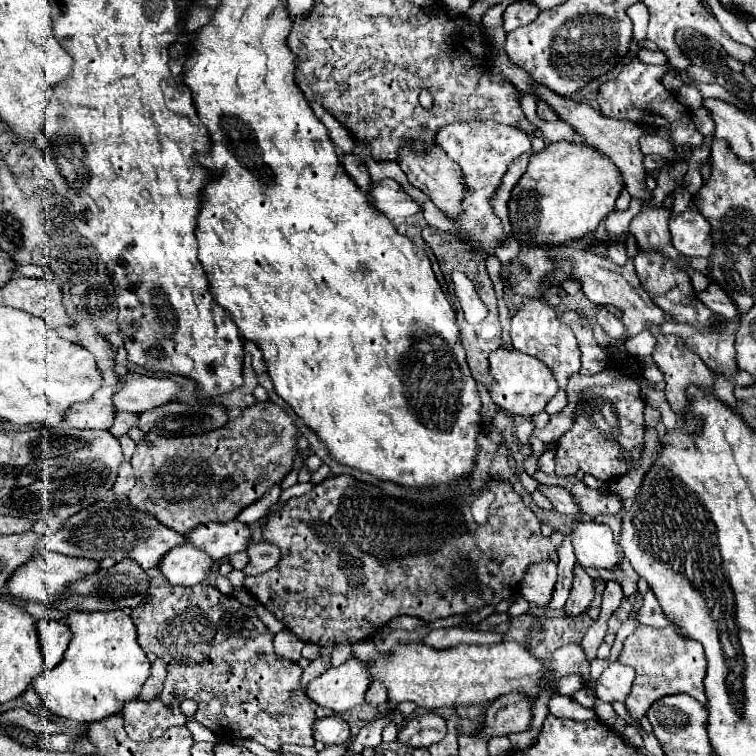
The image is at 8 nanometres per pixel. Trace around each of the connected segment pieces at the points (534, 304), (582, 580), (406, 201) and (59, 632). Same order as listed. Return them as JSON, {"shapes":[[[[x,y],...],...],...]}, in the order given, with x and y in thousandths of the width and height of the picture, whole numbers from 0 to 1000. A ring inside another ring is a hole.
{"shapes":[[[[694,396],[681,406],[681,414],[676,417],[676,448],[684,464],[700,467],[713,478],[718,478],[731,491],[742,515],[747,515],[750,499],[755,499],[758,493],[766,493],[769,464],[766,464],[763,448],[758,438],[739,425],[734,409],[726,406],[718,396]]],[[[761,747],[758,753],[758,779],[755,787],[747,798],[747,811],[753,816],[766,816],[774,811],[774,806],[782,800],[787,790],[787,776],[784,776],[784,766],[776,761],[776,755],[769,747]]],[[[520,237],[493,242],[493,253],[488,255],[488,261],[493,263],[493,271],[504,282],[509,282],[515,290],[541,287],[541,284],[549,284],[549,282],[560,279],[560,274],[546,261],[541,261],[533,253],[533,247]]],[[[65,819],[52,821],[52,851],[54,851],[54,864],[57,864],[57,888],[70,885],[78,877],[78,872],[83,872],[91,845],[94,845],[91,829],[83,821],[65,821]]]]}

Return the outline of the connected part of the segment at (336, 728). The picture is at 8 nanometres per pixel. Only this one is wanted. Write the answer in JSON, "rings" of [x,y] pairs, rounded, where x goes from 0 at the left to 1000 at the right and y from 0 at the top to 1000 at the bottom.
{"rings":[[[440,946],[430,951],[419,951],[414,962],[414,972],[417,980],[425,980],[427,985],[451,985],[459,983],[464,970],[462,970],[462,956],[454,948]]]}

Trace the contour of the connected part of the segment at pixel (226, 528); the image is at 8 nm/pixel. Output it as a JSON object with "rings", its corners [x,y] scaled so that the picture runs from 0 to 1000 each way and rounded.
{"rings":[[[308,687],[303,692],[269,692],[253,702],[247,713],[253,721],[274,729],[284,742],[292,742],[308,731],[327,729],[335,705],[329,694]]]}

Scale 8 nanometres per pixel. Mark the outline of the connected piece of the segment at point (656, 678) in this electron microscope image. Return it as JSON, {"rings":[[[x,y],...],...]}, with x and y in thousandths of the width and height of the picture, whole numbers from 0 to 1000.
{"rings":[[[845,827],[824,851],[821,866],[816,872],[819,877],[837,880],[840,885],[840,901],[837,911],[829,922],[829,938],[837,946],[837,951],[853,948],[858,933],[866,925],[874,925],[880,919],[896,919],[909,917],[917,925],[922,925],[927,933],[935,933],[935,922],[930,914],[930,896],[933,896],[933,864],[927,858],[927,851],[906,845],[898,840],[896,829],[882,827],[880,832],[866,832],[856,827]]]}

